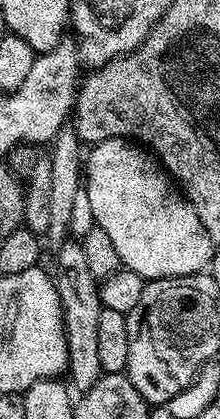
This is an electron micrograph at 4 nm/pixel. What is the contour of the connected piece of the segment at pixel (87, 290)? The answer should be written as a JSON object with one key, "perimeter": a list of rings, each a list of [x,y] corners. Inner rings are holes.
{"perimeter":[[[66,239],[65,243],[56,249],[55,256],[57,256],[55,283],[57,293],[61,299],[61,309],[65,319],[65,333],[67,334],[67,348],[69,350],[67,376],[70,376],[68,379],[74,389],[84,390],[95,386],[95,382],[103,374],[99,366],[101,289],[98,277],[93,276],[90,267],[87,266],[87,258],[83,254],[83,246],[76,239]]]}

